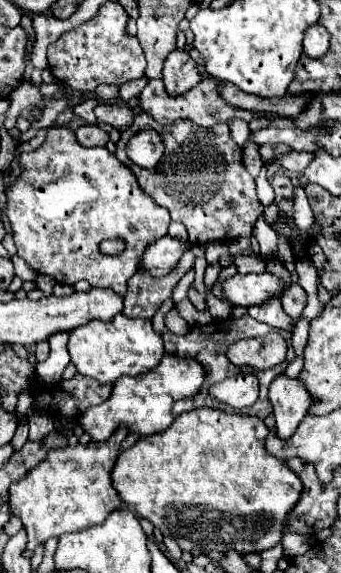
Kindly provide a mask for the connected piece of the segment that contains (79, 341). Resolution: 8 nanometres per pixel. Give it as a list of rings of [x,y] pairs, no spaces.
[[[117,314],[111,322],[91,320],[69,334],[69,354],[71,362],[77,366],[77,370],[83,376],[95,378],[99,382],[115,382],[121,376],[137,376],[143,372],[153,370],[165,350],[163,350],[163,338],[153,330],[151,320],[145,318],[127,318],[125,314]]]

